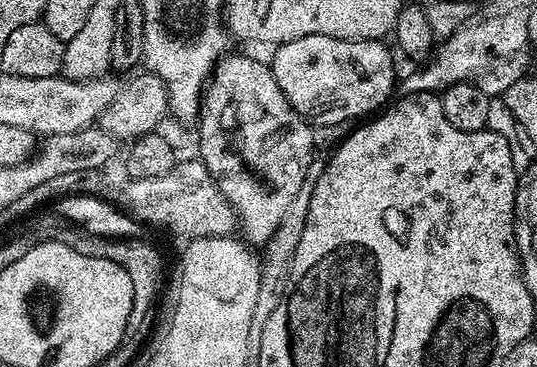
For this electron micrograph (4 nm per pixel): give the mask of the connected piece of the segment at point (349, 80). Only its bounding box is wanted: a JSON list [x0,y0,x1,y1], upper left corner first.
[271,35,395,128]

